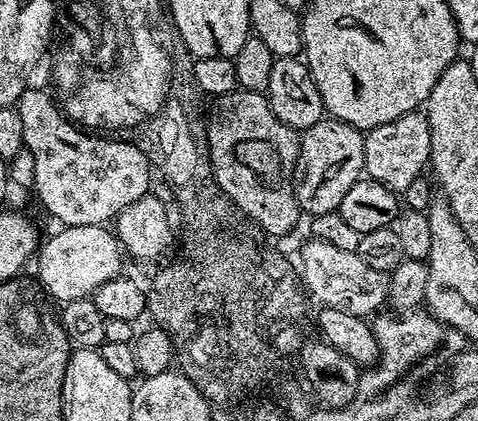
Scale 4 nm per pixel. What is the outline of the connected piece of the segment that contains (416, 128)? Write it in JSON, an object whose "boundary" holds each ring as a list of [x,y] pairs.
{"boundary":[[[420,110],[403,113],[403,117],[395,117],[395,121],[387,121],[387,125],[375,125],[364,132],[364,136],[364,174],[370,179],[387,185],[387,189],[404,193],[429,167],[431,125],[428,114]]]}

